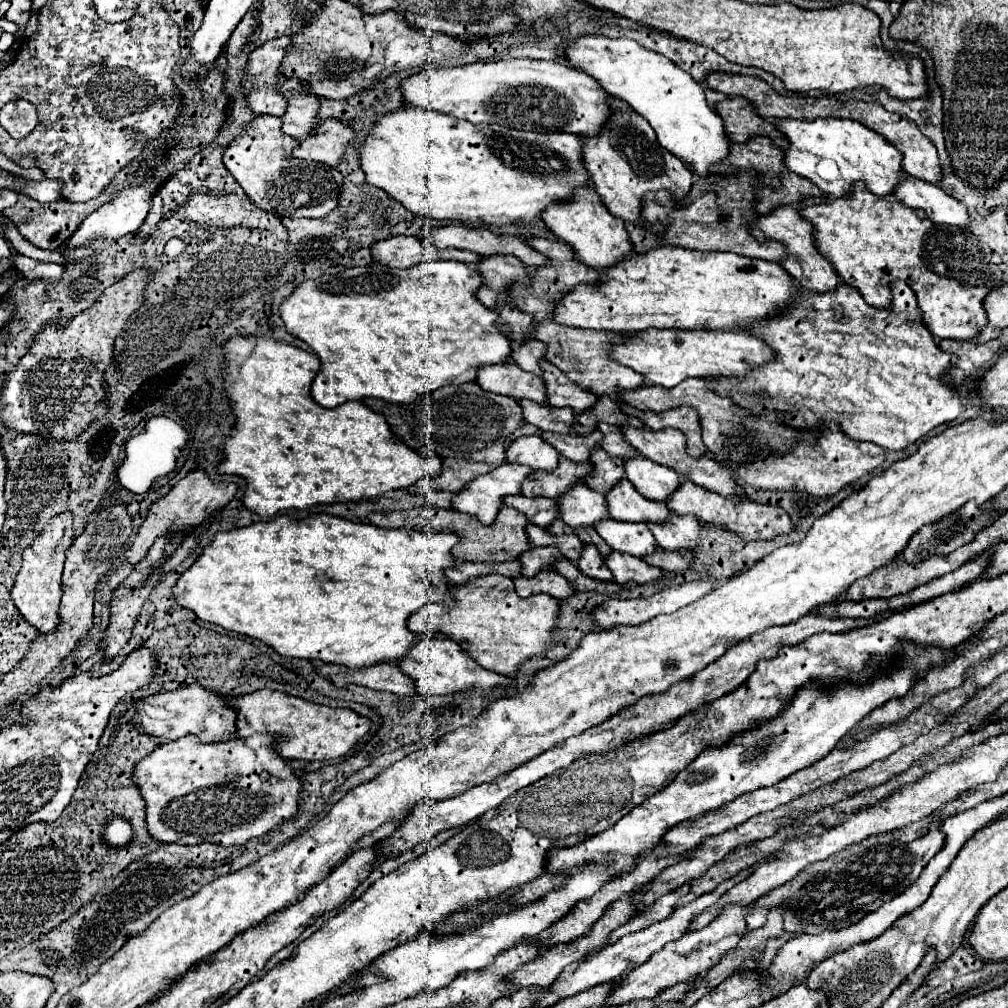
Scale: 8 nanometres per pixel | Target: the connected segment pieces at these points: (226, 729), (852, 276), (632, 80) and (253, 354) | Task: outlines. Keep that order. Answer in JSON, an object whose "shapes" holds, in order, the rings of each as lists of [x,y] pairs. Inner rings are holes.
{"shapes":[[[[193,683],[177,691],[163,691],[157,695],[149,695],[137,701],[137,715],[133,723],[153,737],[163,741],[175,741],[185,735],[197,735],[203,743],[227,741],[237,735],[235,731],[235,709],[229,705],[229,697],[221,697],[219,693],[209,693],[209,689]]],[[[853,185],[851,193],[839,199],[803,199],[799,203],[799,213],[813,223],[817,235],[815,243],[821,249],[821,253],[833,263],[843,283],[857,289],[867,305],[877,309],[889,307],[889,285],[893,279],[903,279],[915,291],[919,307],[923,311],[923,323],[935,337],[971,341],[989,323],[983,301],[991,293],[991,289],[1003,283],[1003,273],[999,265],[991,261],[991,247],[979,241],[971,231],[953,229],[951,225],[937,225],[929,221],[925,213],[921,213],[921,209],[901,205],[897,199],[877,197],[875,193],[869,193],[865,185]]],[[[601,35],[561,41],[559,53],[567,55],[571,67],[583,69],[595,77],[611,97],[619,97],[631,105],[635,113],[643,115],[655,129],[657,141],[677,159],[687,163],[697,181],[709,179],[709,169],[729,155],[731,141],[719,113],[707,103],[703,87],[665,55],[649,51],[631,39],[607,39]]],[[[233,337],[225,343],[223,353],[227,357],[227,377],[225,377],[225,385],[227,385],[227,395],[233,403],[235,415],[237,415],[237,425],[231,431],[229,439],[225,441],[225,459],[219,465],[221,473],[237,473],[241,477],[247,479],[247,491],[243,495],[243,503],[249,511],[255,511],[261,517],[275,517],[279,511],[283,509],[309,509],[313,505],[319,503],[349,503],[349,501],[367,501],[367,499],[377,499],[383,497],[387,491],[391,489],[407,489],[413,483],[417,483],[421,477],[425,475],[437,475],[441,473],[441,457],[432,454],[429,457],[421,457],[419,453],[413,453],[413,449],[409,449],[403,441],[397,441],[397,435],[391,431],[391,427],[387,425],[385,417],[381,413],[375,413],[373,409],[369,409],[363,403],[345,403],[341,407],[335,409],[325,409],[321,405],[317,405],[311,397],[311,381],[319,371],[319,357],[313,353],[307,353],[299,347],[293,345],[285,345],[279,343],[275,339],[269,337]]]]}

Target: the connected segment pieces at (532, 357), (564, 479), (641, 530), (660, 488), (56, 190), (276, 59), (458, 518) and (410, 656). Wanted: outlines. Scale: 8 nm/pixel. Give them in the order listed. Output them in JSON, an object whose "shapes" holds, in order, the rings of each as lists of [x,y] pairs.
{"shapes":[[[[527,339],[525,345],[521,345],[519,349],[513,349],[511,357],[521,369],[541,377],[541,365],[539,363],[545,359],[545,343],[537,341],[537,339]]],[[[565,457],[559,459],[557,469],[553,471],[533,471],[525,483],[521,493],[525,497],[549,497],[561,499],[575,485],[585,483],[585,477],[593,471],[591,463],[575,463]]],[[[601,521],[597,523],[597,533],[605,539],[611,549],[619,553],[629,553],[633,557],[647,557],[659,549],[653,533],[645,523],[621,523],[621,521]]],[[[641,455],[625,461],[625,477],[635,485],[635,489],[653,501],[665,501],[679,489],[679,473],[671,467],[657,465]]],[[[49,179],[31,181],[27,187],[21,185],[15,191],[17,193],[27,193],[31,199],[41,201],[41,203],[53,203],[53,201],[63,199],[61,197],[61,181],[49,181]]],[[[283,35],[267,41],[249,55],[249,77],[243,85],[247,91],[247,103],[257,115],[281,117],[281,113],[285,113],[285,97],[277,93],[277,81],[281,77],[281,61],[291,45],[293,35]]],[[[417,507],[411,511],[391,511],[391,513],[371,513],[367,517],[369,523],[377,527],[409,527],[409,529],[421,529],[421,531],[439,531],[439,533],[457,533],[461,537],[461,543],[453,547],[453,555],[459,561],[475,561],[475,563],[503,563],[511,559],[519,559],[521,553],[529,551],[531,543],[527,537],[527,517],[513,509],[503,507],[497,515],[497,521],[493,525],[481,525],[473,515],[461,513],[457,509],[437,509],[437,507]]],[[[423,637],[407,653],[407,657],[397,661],[397,665],[401,667],[403,673],[407,673],[415,681],[417,691],[423,695],[447,695],[447,693],[467,691],[471,687],[475,687],[475,689],[517,687],[517,683],[511,677],[483,669],[475,659],[469,657],[469,653],[463,653],[463,649],[453,639],[443,639],[443,637]]]]}

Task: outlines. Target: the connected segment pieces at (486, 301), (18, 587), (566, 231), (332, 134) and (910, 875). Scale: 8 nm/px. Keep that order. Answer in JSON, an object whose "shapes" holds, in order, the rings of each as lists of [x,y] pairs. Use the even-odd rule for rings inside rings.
{"shapes":[[[[511,255],[485,257],[477,269],[483,277],[483,285],[477,291],[477,299],[489,309],[497,309],[499,295],[503,295],[503,291],[509,291],[509,285],[529,283],[529,267],[525,267],[525,263]]],[[[71,513],[57,515],[49,525],[45,525],[41,537],[23,551],[23,565],[15,577],[15,585],[11,591],[11,599],[15,601],[19,613],[39,629],[39,633],[55,633],[59,629],[59,605],[61,605],[61,573],[65,565],[65,551],[73,543],[73,529],[71,529]]],[[[581,187],[575,191],[573,199],[567,203],[559,203],[559,205],[551,205],[549,209],[545,209],[545,213],[541,215],[545,225],[565,243],[571,245],[575,257],[585,263],[591,269],[609,269],[613,265],[617,265],[619,261],[625,261],[629,257],[635,255],[633,243],[627,235],[627,229],[623,225],[621,219],[613,217],[607,207],[601,203],[597,191],[593,187]]],[[[325,119],[317,127],[315,135],[301,141],[301,145],[293,151],[293,157],[337,167],[341,163],[341,157],[345,155],[345,149],[349,147],[349,141],[353,141],[355,137],[357,133],[343,121]]],[[[933,823],[927,835],[911,843],[895,841],[889,845],[877,845],[837,863],[833,869],[817,875],[785,901],[785,929],[789,933],[823,933],[857,923],[861,917],[879,909],[885,901],[909,887],[941,845],[943,835],[939,831],[939,823]]]]}

